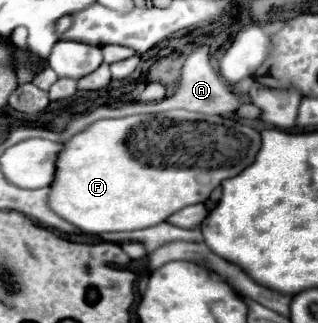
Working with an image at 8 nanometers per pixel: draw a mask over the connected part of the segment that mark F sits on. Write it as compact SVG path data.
M166 111L160 115L100 119L68 139L64 149L56 155L56 177L50 185L48 207L86 235L152 227L166 221L182 207L206 201L216 185L246 169L254 161L258 149L260 133L256 129L218 115Z

